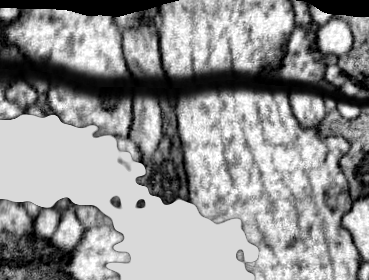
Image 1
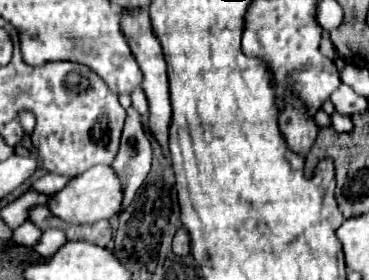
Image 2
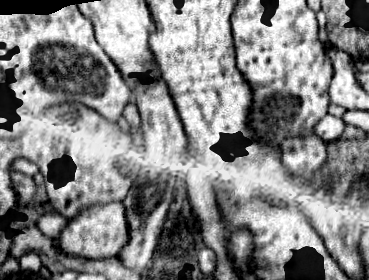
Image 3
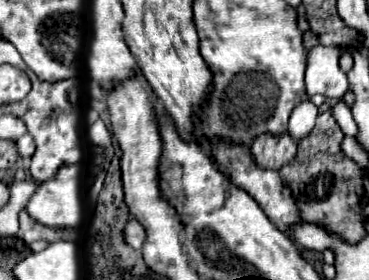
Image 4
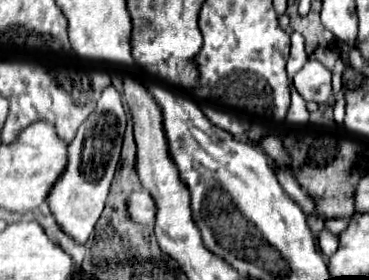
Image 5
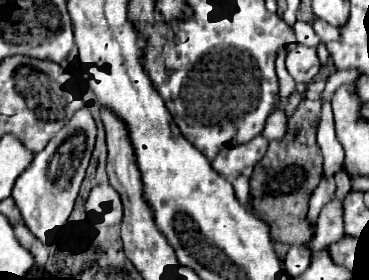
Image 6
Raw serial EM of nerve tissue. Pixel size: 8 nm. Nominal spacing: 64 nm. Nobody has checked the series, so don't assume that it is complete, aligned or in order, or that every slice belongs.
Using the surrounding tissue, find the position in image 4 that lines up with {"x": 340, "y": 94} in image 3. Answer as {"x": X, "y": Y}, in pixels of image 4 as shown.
{"x": 317, "y": 86}

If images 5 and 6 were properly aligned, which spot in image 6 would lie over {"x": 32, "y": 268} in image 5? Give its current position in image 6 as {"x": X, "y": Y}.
{"x": 0, "y": 259}

